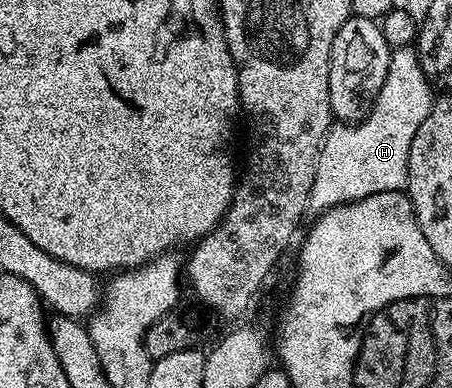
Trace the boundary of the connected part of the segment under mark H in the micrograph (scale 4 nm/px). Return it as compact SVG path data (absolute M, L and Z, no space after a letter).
M412 45L396 47L389 59L387 80L369 113L359 122L330 126L319 152L308 213L316 216L379 192L404 191L409 185L411 140L415 140L419 124L427 120L434 101L434 87L419 64L416 49Z

